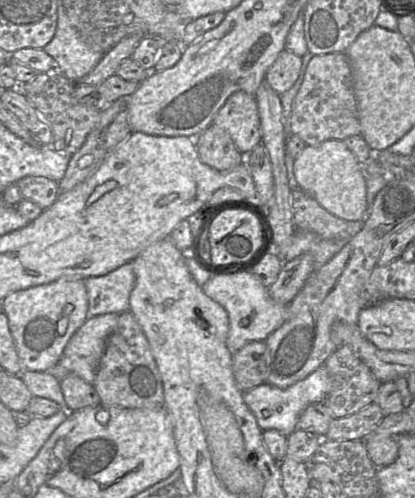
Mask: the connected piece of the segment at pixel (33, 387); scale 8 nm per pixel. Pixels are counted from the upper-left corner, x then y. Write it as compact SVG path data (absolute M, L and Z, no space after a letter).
M23 370L21 377L33 396L55 401L67 416L74 411L67 406L60 382L50 371Z

